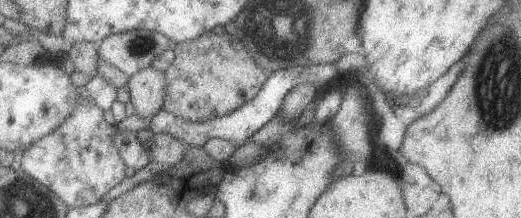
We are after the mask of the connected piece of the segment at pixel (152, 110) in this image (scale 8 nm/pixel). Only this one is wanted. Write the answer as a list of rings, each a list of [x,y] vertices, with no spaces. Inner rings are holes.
[[[154,66],[144,68],[138,75],[132,77],[129,84],[132,102],[137,109],[136,114],[154,118],[165,111],[167,97],[169,96],[169,77]]]

